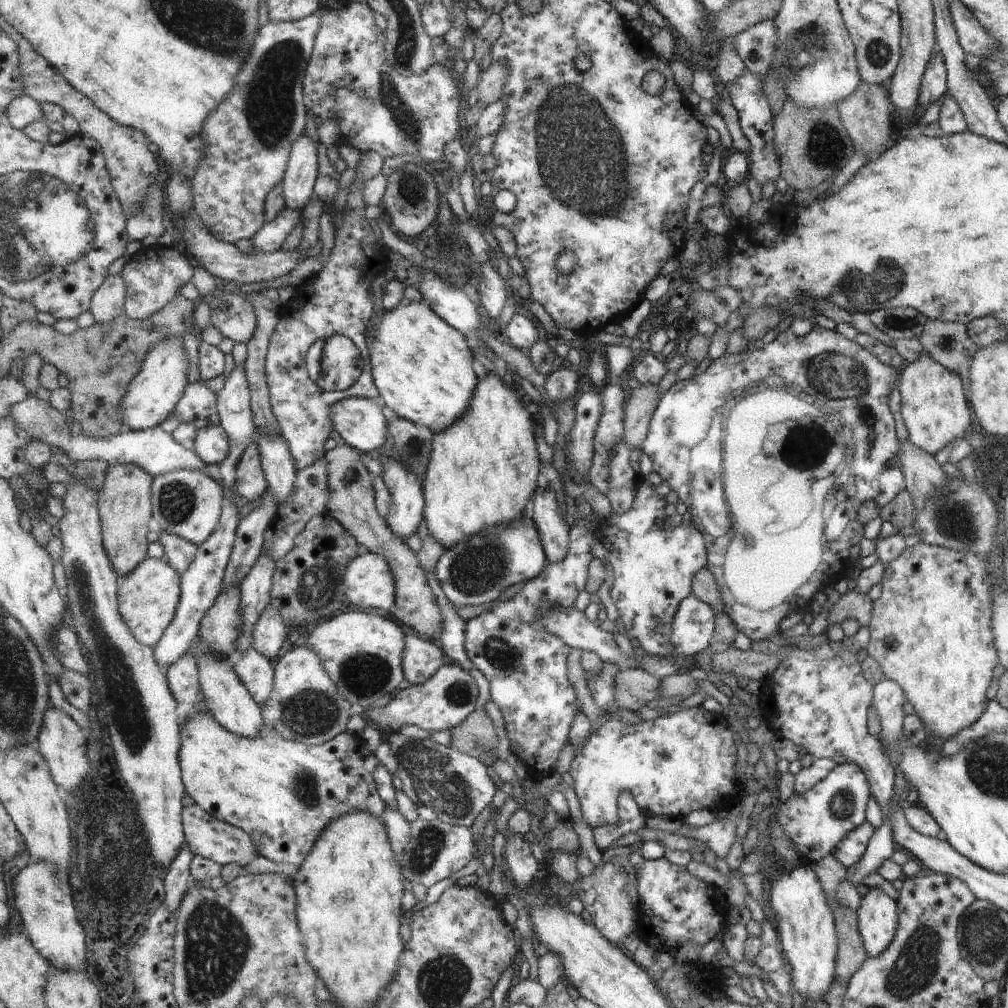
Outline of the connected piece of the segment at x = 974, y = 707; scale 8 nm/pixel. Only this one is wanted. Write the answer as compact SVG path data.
M919 542L903 549L899 556L895 556L891 562L884 565L881 582L879 582L881 584L880 596L871 603L870 621L867 626L870 637L867 646L864 648L866 656L873 658L879 664L881 674L885 676L885 679L892 680L901 688L906 700L913 706L915 716L921 720L923 728L927 730L926 741L932 739L933 746L936 746L935 750L938 750L937 745L939 742L942 743L943 740L946 741L947 738L955 736L959 730L971 726L986 708L988 699L985 698L985 692L987 692L987 688L991 684L991 677L993 676L991 672L998 664L997 653L993 644L993 633L989 622L991 620L991 582L992 575L985 572L985 562L979 560L975 554Z

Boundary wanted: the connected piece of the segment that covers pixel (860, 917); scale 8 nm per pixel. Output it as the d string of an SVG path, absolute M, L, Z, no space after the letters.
M867 887L867 892L859 898L859 904L857 904L855 914L856 927L867 956L879 956L881 952L889 946L889 942L891 942L897 926L895 901L891 900L891 898L879 888Z

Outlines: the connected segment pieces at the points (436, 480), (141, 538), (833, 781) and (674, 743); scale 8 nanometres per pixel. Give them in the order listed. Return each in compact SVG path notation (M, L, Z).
M485 373L477 384L472 407L463 418L447 430L433 434L431 460L424 474L425 522L429 534L441 546L451 548L487 528L511 524L528 511L541 472L541 458L535 440L537 426L529 405L517 397L515 390L507 387L501 377Z
M111 464L100 490L102 536L109 560L120 576L135 570L149 556L149 530L153 524L152 484L154 477L133 464Z
M844 762L831 768L831 772L817 784L813 784L801 796L792 794L779 808L775 819L791 848L799 854L805 866L812 867L817 860L833 852L835 844L851 830L865 822L864 812L869 800L869 782L857 764Z
M701 706L663 714L638 724L627 724L619 718L606 721L574 757L568 772L572 776L574 792L585 822L593 830L601 826L614 826L619 794L625 790L635 796L637 804L647 815L669 816L682 821L697 808L713 811L711 806L715 806L717 794L727 794L727 788L735 788L731 778L735 762L733 731L724 713L709 714Z

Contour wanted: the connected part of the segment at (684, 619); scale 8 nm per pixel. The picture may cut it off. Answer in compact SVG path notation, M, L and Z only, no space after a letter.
M689 595L681 602L673 620L673 650L669 656L693 656L707 648L714 628L714 614L696 596Z

